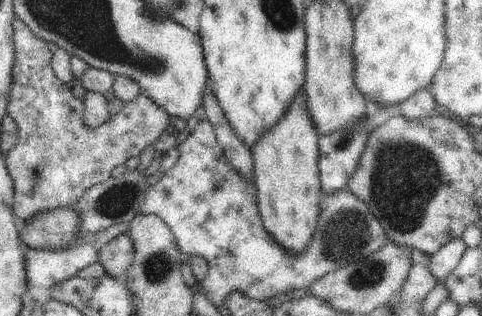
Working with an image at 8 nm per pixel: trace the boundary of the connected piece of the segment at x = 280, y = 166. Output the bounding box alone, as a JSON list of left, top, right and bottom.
[251,93,320,256]

